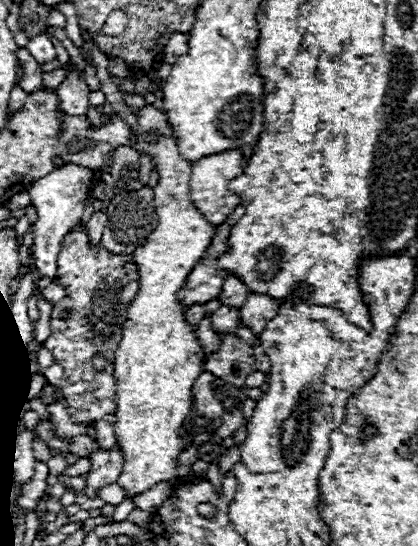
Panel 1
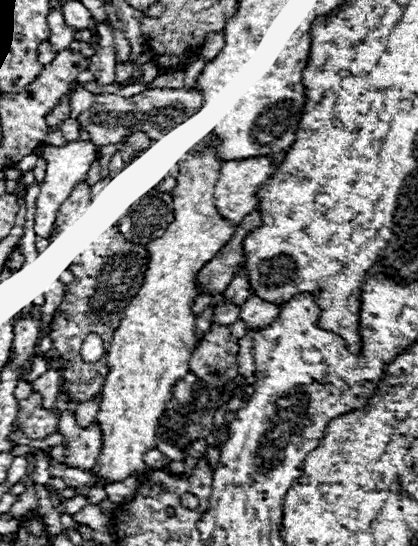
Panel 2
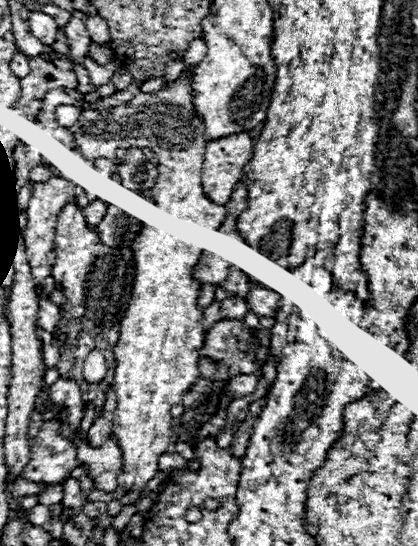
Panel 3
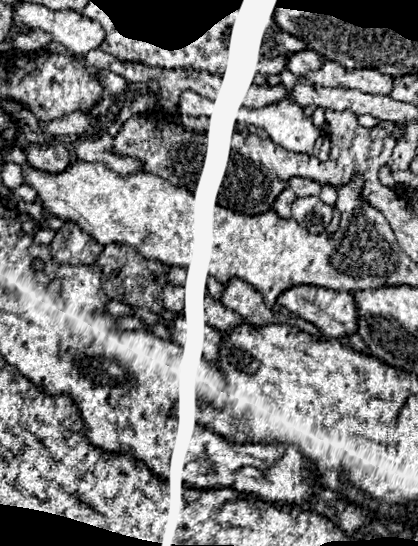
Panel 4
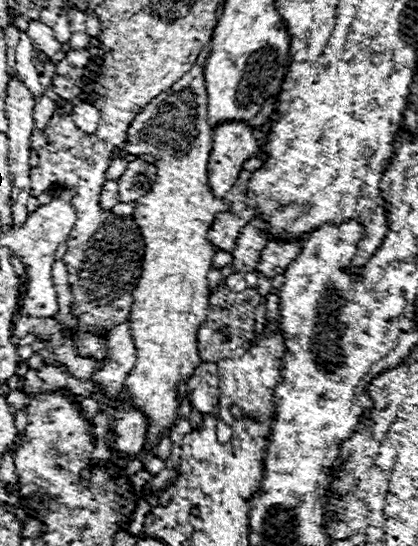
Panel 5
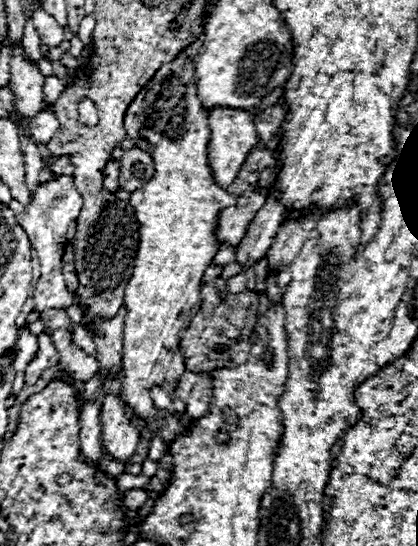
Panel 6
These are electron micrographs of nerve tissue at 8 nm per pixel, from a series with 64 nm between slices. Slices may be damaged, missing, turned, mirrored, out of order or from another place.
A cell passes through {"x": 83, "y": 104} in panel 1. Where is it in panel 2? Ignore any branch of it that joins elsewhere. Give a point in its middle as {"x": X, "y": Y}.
{"x": 103, "y": 66}

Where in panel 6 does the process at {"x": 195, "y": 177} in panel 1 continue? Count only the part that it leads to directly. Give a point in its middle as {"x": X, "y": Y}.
{"x": 233, "y": 135}

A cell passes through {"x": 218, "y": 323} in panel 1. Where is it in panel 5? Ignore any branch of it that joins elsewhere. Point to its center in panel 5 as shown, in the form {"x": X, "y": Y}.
{"x": 237, "y": 282}

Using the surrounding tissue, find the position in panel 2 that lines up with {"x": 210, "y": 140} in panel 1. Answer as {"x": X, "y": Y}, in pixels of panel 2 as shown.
{"x": 239, "y": 149}

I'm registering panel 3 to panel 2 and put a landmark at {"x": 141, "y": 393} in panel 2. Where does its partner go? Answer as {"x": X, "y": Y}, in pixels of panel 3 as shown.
{"x": 151, "y": 404}

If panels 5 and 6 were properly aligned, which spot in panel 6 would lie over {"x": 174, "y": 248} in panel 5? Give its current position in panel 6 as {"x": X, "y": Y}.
{"x": 167, "y": 249}

